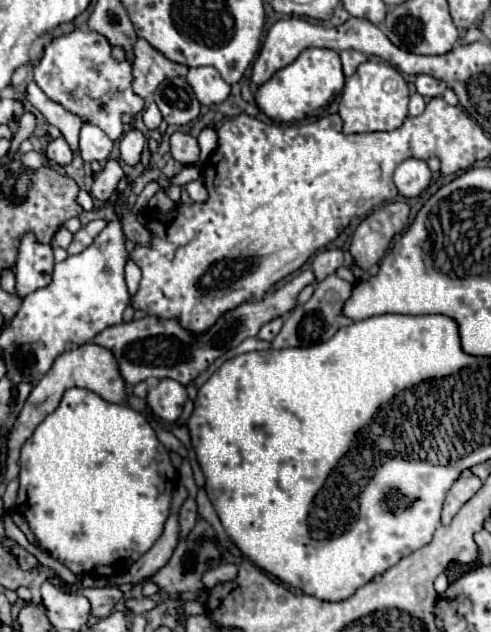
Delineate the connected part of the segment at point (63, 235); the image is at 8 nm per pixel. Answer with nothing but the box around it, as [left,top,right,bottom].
[51,228,73,248]

